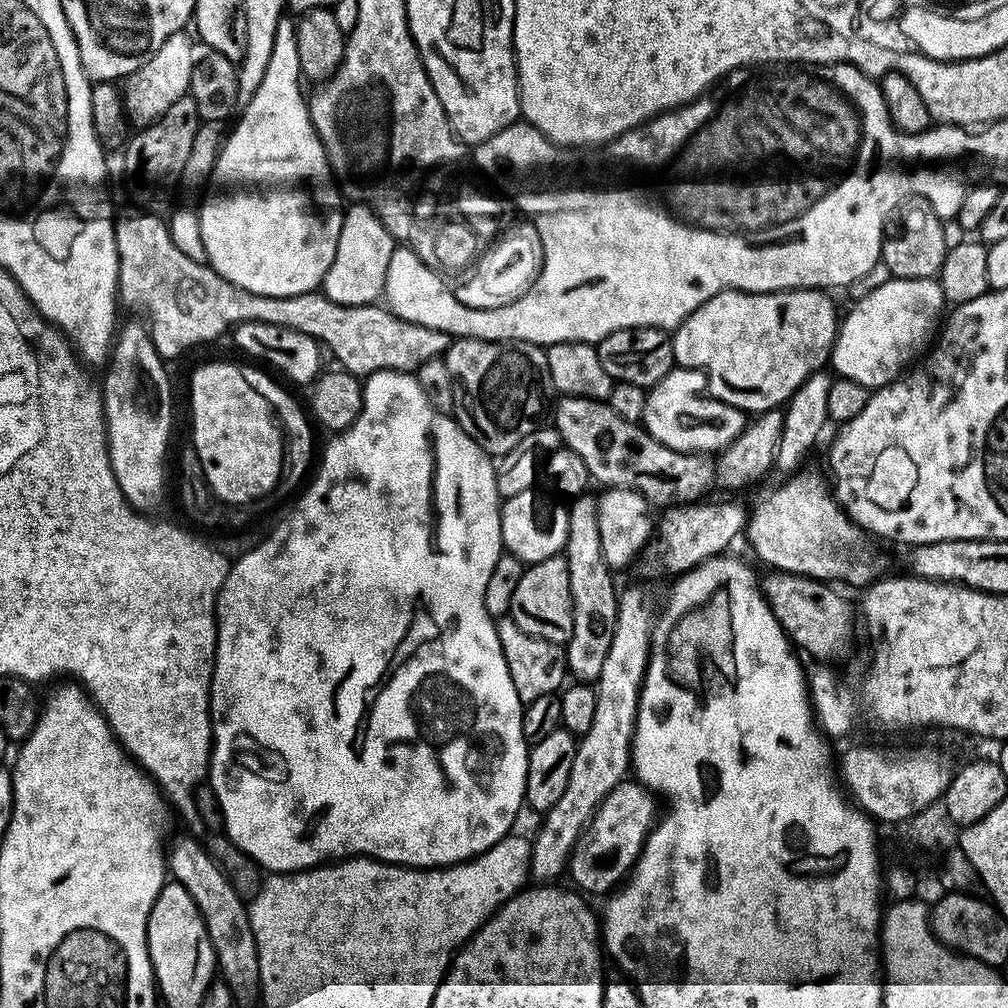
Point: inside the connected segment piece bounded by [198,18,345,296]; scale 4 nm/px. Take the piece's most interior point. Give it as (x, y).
(271, 225)

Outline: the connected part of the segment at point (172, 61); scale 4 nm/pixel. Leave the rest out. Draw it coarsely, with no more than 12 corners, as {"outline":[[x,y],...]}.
{"outline":[[175,32],[123,81],[129,121],[153,124],[188,91],[194,59]]}

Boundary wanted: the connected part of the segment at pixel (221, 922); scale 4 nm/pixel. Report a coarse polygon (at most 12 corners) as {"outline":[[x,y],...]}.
{"outline":[[203,843],[171,845],[166,868],[198,906],[219,979],[237,1005],[260,996],[245,901]]}

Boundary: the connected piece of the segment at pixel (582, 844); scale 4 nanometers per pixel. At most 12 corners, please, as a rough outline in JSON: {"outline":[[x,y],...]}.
{"outline":[[632,778],[596,807],[568,856],[581,893],[611,893],[658,819]]}

